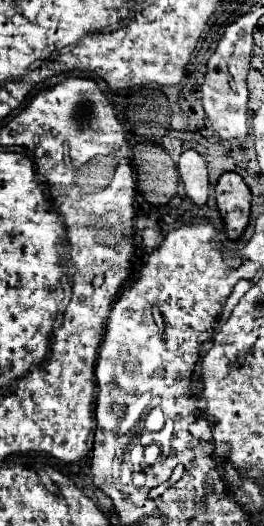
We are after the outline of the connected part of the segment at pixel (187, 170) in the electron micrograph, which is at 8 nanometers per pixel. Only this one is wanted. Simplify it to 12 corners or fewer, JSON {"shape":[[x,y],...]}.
{"shape":[[185,150],[179,176],[195,204],[207,202],[209,172],[205,158]]}

